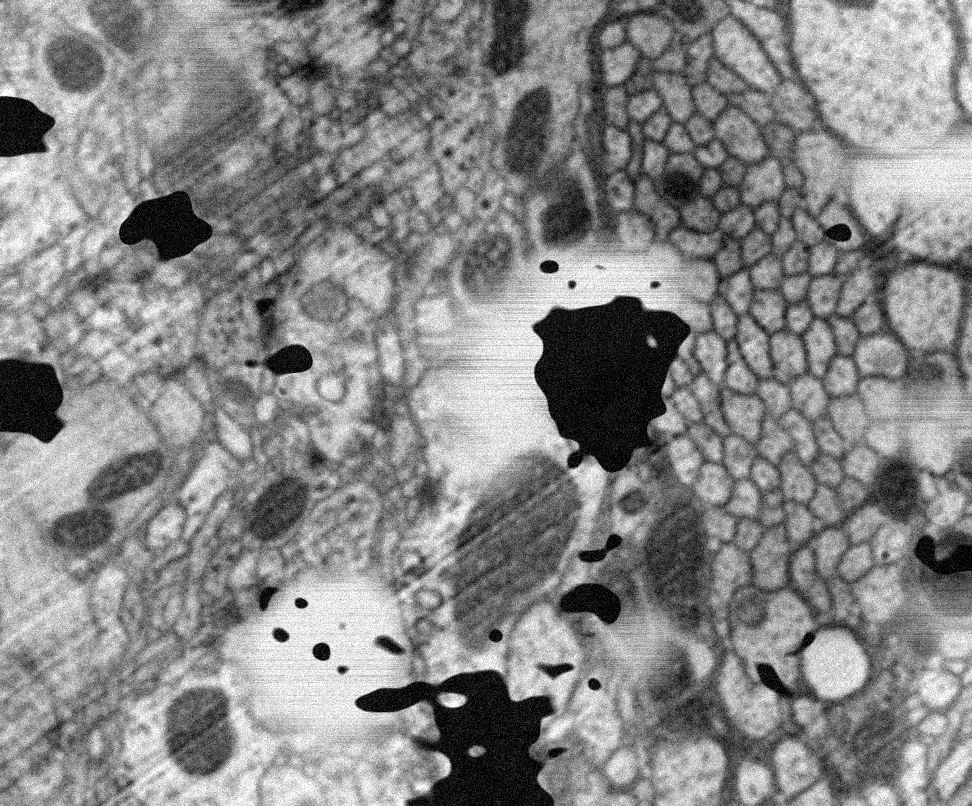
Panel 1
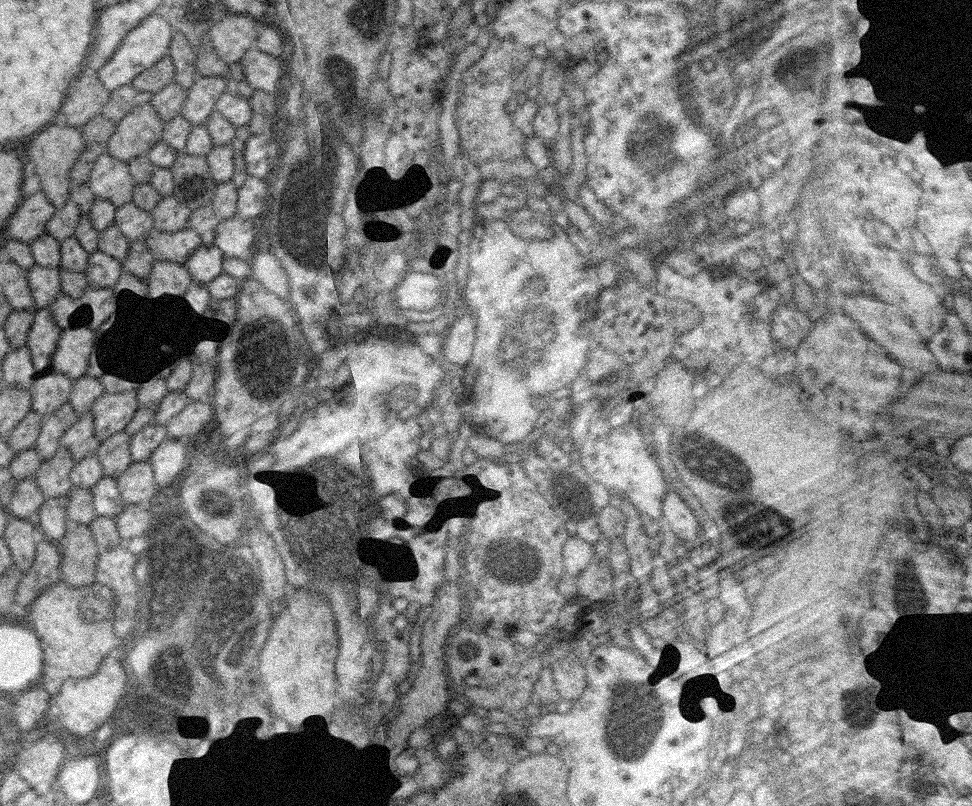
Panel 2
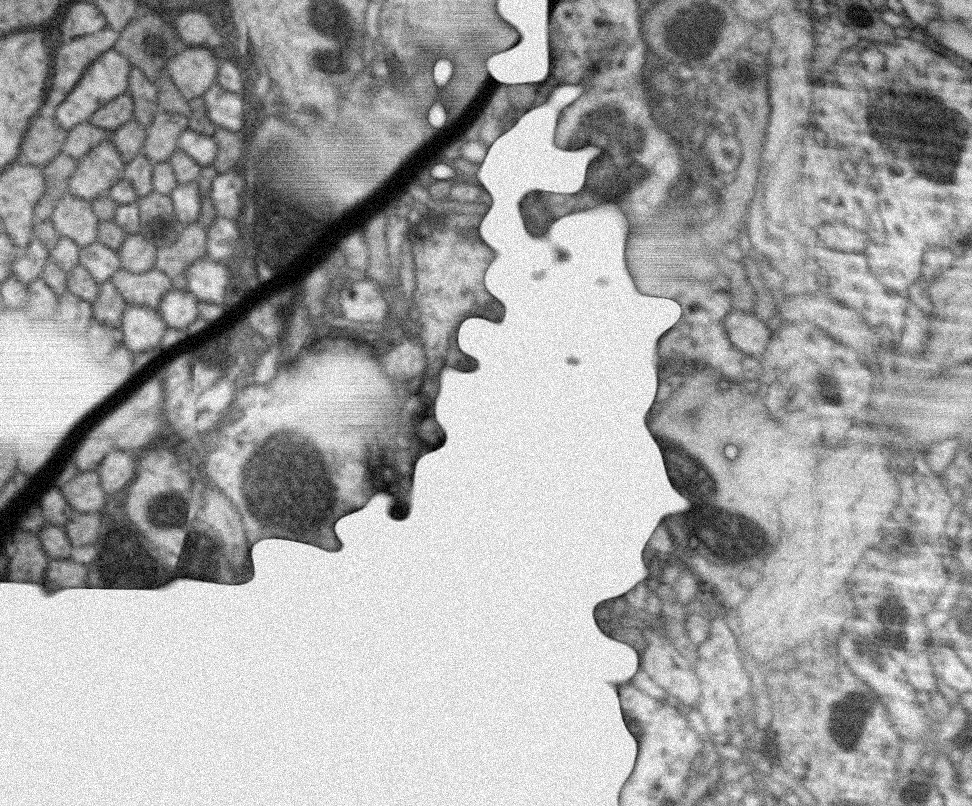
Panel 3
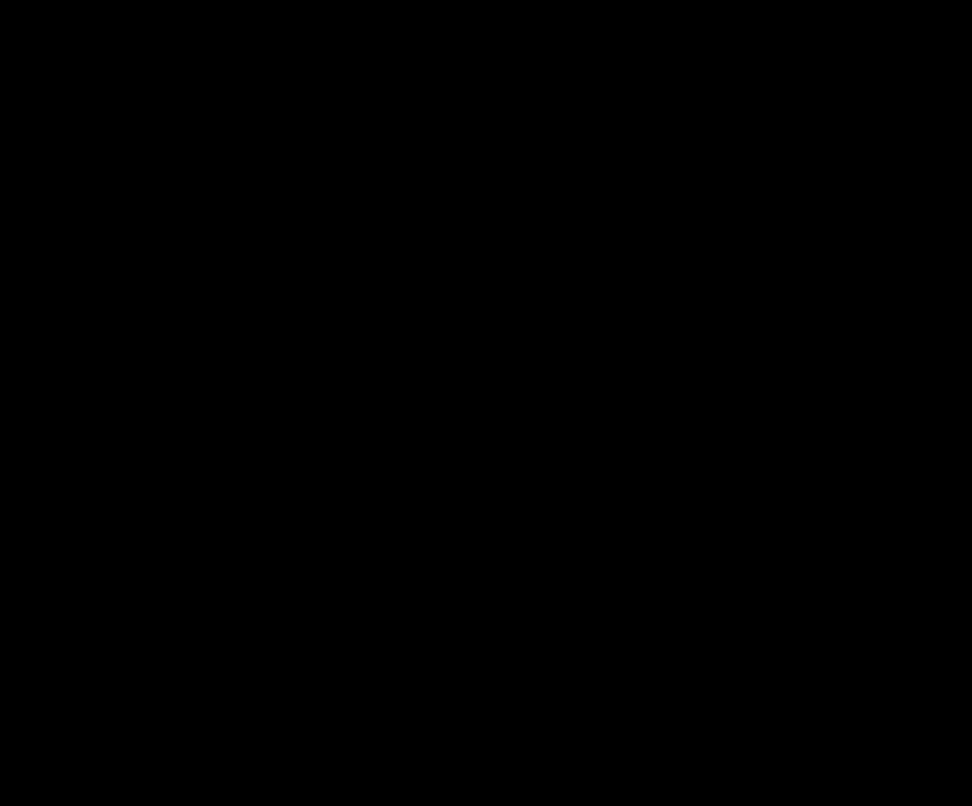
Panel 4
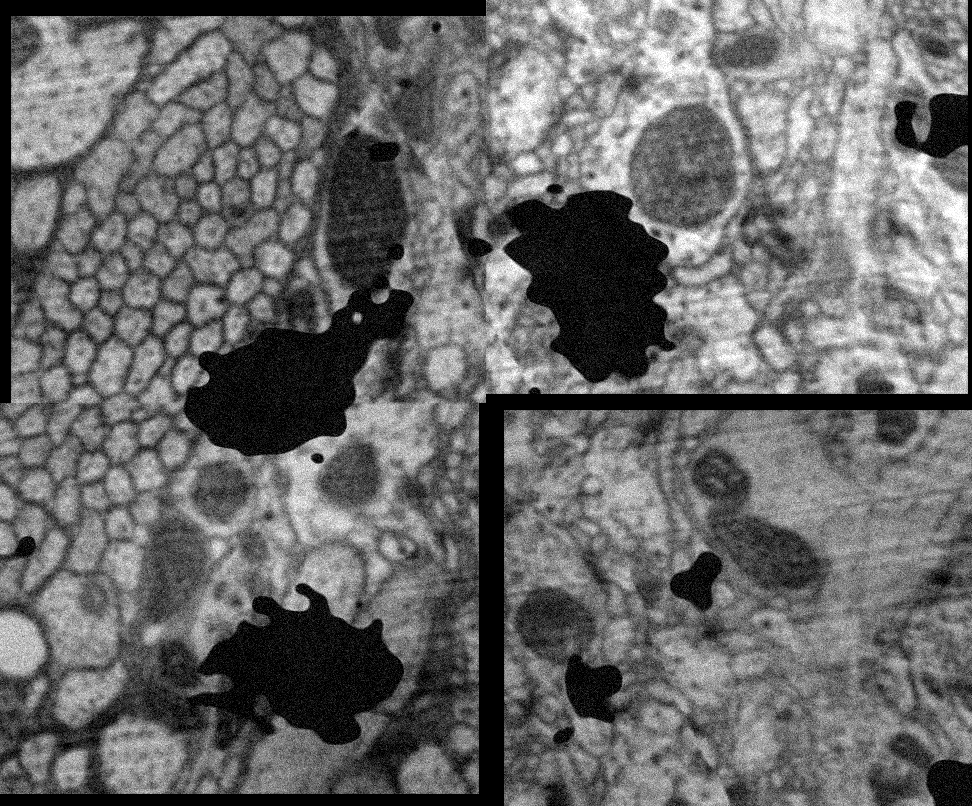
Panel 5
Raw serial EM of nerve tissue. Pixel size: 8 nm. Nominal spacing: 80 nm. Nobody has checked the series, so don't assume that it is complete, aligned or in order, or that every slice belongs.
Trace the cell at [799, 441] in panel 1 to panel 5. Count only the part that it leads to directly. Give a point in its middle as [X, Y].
[71, 408]

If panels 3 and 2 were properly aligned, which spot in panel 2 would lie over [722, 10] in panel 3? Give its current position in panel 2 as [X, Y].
[773, 6]

